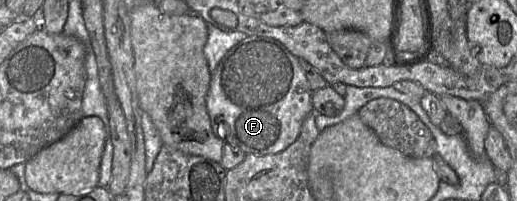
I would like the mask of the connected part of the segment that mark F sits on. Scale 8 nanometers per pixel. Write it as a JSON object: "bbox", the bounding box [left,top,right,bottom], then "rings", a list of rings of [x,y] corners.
{"bbox":[206,36,314,155],"rings":[[[248,36],[225,54],[212,73],[206,105],[212,130],[224,143],[237,146],[246,154],[267,155],[285,150],[298,138],[303,120],[314,111],[312,93],[298,59],[281,42]]]}

